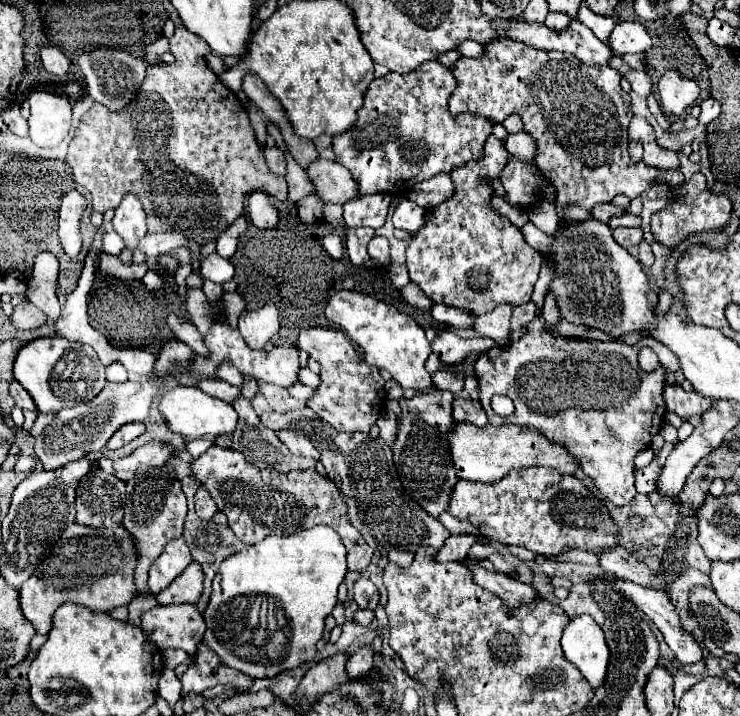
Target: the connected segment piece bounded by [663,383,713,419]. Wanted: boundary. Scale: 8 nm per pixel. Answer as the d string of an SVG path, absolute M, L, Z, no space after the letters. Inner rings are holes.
M679 383L667 385L663 397L665 397L667 409L669 411L675 411L683 419L687 419L691 415L703 415L713 405L713 399L699 395L695 391L693 393L687 393L687 391L681 389Z

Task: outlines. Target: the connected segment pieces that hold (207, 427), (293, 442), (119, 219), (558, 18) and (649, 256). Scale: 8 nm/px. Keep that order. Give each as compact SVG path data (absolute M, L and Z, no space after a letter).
M175 387L163 393L157 409L163 415L167 427L185 439L215 439L223 433L233 433L237 425L237 413L229 403L215 399L197 387Z
M281 429L281 431L277 431L277 437L281 439L281 443L283 443L291 453L319 459L319 451L313 447L313 443L311 443L307 437L297 435L297 433L291 431L291 429Z
M127 193L121 201L121 205L115 209L113 227L123 237L127 249L135 249L139 239L147 233L143 205L133 193Z
M549 13L545 19L545 25L553 31L561 31L569 25L569 17L565 17L565 13Z
M641 241L637 247L631 247L629 253L631 253L643 267L651 267L651 265L653 265L653 253L651 253L651 247L647 245L647 241Z

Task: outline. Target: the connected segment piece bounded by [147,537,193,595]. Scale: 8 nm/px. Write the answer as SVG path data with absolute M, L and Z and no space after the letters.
M183 537L169 541L161 557L157 557L157 561L153 563L153 569L149 569L149 581L147 581L149 593L157 595L159 591L163 591L177 575L183 573L185 565L189 565L191 561L193 557Z

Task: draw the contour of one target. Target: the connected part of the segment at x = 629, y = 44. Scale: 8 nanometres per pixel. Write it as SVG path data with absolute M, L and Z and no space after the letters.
M639 21L619 23L611 33L611 47L619 53L643 53L651 47L651 37Z

